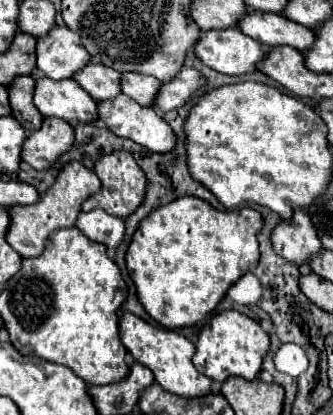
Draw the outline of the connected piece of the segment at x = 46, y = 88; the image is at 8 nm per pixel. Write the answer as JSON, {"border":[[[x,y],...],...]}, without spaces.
{"border":[[[35,76],[33,104],[43,116],[57,116],[65,122],[93,122],[97,118],[97,102],[71,78],[53,82]]]}

